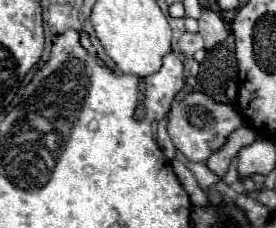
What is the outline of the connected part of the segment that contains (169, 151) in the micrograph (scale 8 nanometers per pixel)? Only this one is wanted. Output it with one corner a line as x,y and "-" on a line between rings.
164,118
162,122
158,122
158,146
160,146
162,154
166,156
166,160
172,162
174,156
176,156
176,148
174,148
174,144
172,144
170,136
168,136
168,130
166,130
166,118

